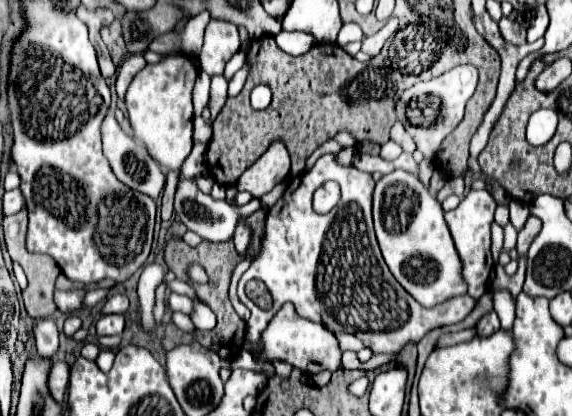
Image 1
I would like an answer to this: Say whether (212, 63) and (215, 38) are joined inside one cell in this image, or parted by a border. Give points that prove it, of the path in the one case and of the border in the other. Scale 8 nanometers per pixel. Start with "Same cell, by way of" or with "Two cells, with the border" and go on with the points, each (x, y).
Same cell, by way of (218, 51)

